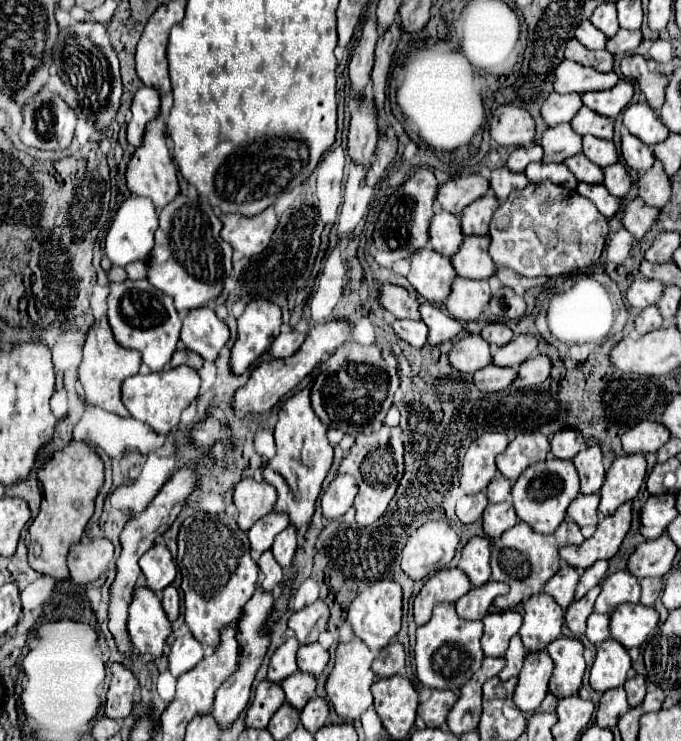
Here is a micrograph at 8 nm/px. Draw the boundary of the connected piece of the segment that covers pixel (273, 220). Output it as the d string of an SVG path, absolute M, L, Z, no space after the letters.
M273 206L265 208L257 216L221 214L221 222L223 240L227 240L233 250L241 252L247 258L263 252L277 228L277 216L273 212Z

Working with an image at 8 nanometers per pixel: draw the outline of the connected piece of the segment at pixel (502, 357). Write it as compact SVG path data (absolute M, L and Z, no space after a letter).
M519 334L513 336L513 340L501 348L495 348L495 352L491 354L491 362L495 366L509 366L509 368L517 368L523 360L527 360L537 348L537 340L529 334Z

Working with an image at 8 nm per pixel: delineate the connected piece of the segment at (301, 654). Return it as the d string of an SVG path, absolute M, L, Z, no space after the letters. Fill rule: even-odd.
M319 642L303 644L297 650L297 666L301 672L319 676L323 672L323 668L327 666L327 662L329 662L329 652Z

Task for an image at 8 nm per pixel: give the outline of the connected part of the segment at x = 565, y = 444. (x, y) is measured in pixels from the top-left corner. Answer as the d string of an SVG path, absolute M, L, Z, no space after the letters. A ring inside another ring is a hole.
M567 428L553 436L551 454L559 460L571 460L581 450L581 446L583 446L583 436L577 430Z

